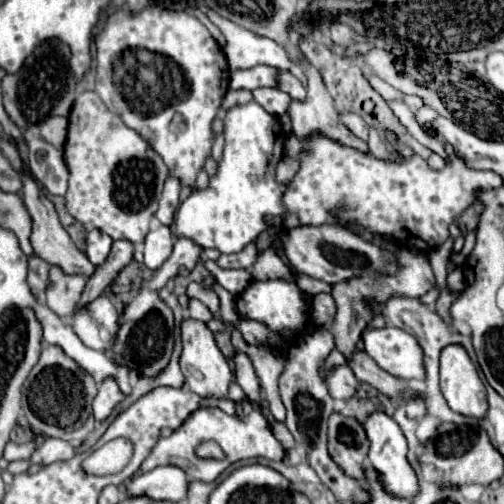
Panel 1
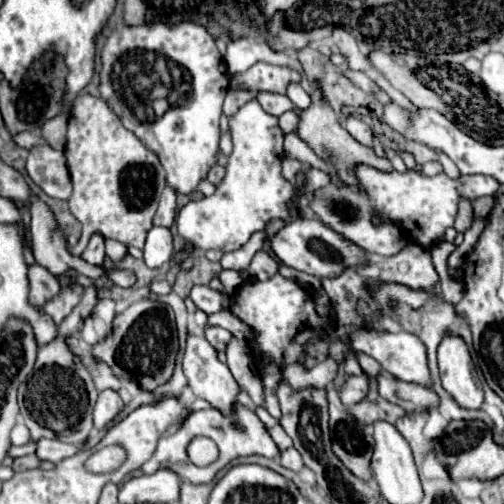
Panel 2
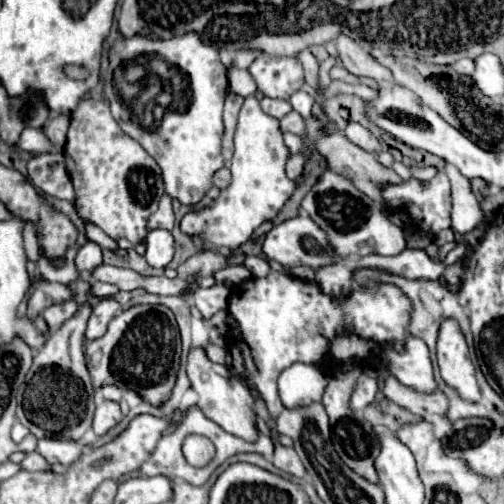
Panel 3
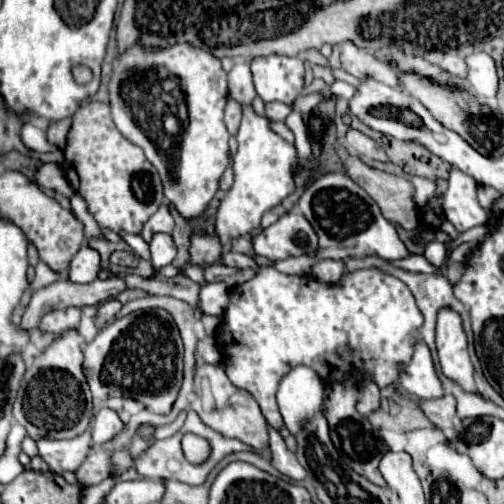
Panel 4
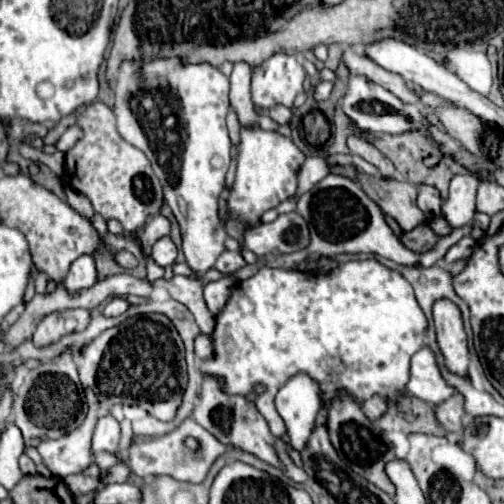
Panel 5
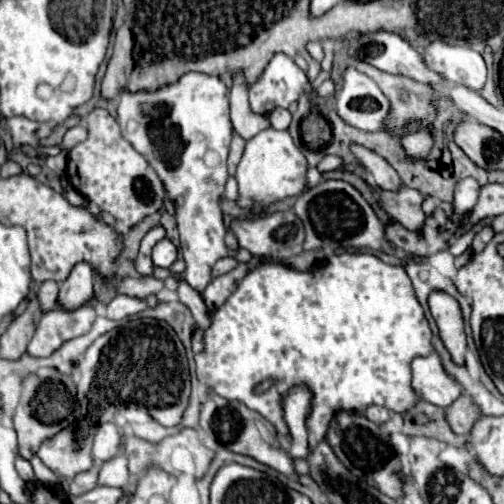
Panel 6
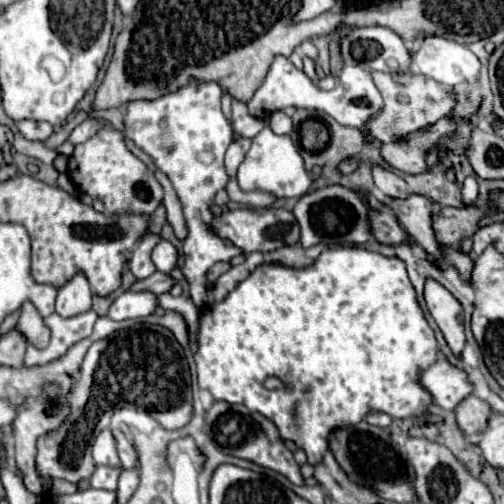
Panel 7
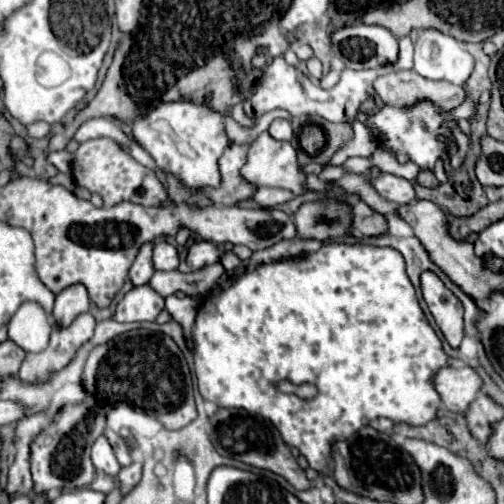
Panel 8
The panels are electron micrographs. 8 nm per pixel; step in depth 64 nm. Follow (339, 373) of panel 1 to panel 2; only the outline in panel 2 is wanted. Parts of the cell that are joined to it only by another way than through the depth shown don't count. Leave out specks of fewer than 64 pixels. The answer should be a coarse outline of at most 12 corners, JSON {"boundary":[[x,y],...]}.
{"boundary":[[352,376],[340,398],[346,408],[360,404],[370,392],[370,378]]}

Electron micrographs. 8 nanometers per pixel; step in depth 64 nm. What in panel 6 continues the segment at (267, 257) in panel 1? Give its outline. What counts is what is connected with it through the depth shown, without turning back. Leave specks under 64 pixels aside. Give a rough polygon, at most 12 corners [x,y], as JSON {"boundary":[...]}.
{"boundary":[[234,258],[218,260],[212,268],[212,278],[236,268]]}

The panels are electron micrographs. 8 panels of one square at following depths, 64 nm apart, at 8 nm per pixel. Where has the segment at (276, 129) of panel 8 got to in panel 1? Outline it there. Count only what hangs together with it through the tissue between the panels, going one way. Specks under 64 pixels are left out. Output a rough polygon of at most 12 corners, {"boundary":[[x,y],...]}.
{"boundary":[[256,88],[254,100],[272,116],[288,112],[292,98],[280,88]]}

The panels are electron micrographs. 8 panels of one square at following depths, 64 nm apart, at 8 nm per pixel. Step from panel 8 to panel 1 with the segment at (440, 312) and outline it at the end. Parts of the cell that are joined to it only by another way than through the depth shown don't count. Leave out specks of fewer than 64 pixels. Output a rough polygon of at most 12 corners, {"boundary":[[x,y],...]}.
{"boundary":[[462,344],[440,354],[440,390],[460,414],[482,418],[486,388]]}

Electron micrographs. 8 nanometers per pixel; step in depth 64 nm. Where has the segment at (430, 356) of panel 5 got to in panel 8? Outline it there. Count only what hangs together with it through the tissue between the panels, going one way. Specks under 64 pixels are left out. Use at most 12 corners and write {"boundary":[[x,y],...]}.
{"boundary":[[454,364],[434,376],[444,406],[464,414],[484,386],[474,368]]}

